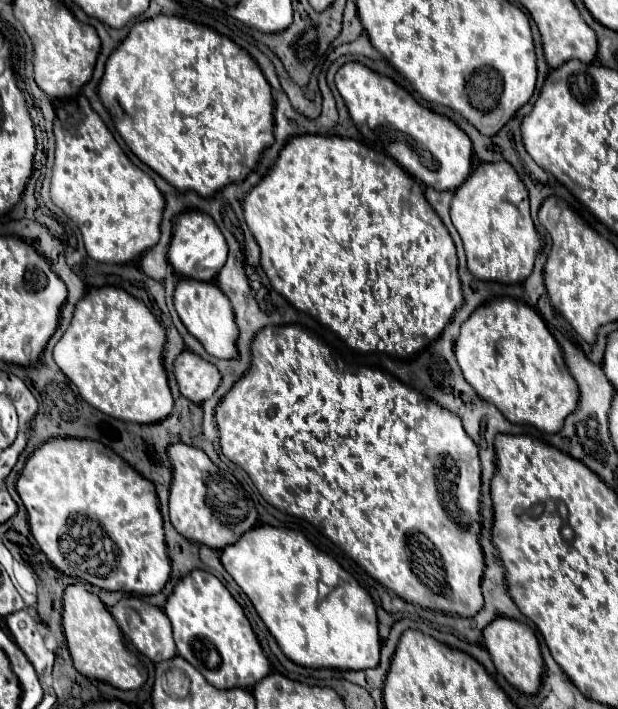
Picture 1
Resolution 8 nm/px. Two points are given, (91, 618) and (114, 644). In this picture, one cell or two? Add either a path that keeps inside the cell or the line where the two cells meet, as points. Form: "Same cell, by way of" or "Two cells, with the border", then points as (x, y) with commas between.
Same cell, by way of (99, 631)

